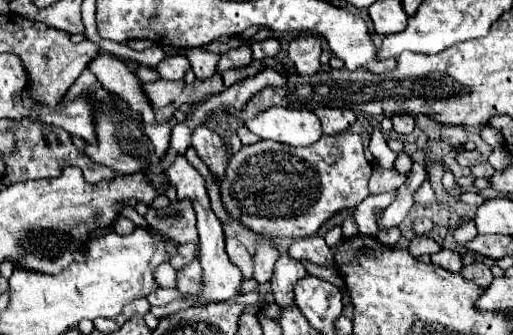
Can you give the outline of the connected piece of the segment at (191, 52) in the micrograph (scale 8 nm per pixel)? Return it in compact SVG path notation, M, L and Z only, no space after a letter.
M198 47L198 49L188 49L186 59L190 61L192 71L196 73L196 77L206 79L206 77L214 75L214 71L216 71L218 53L212 53L212 51L206 51L206 49Z

